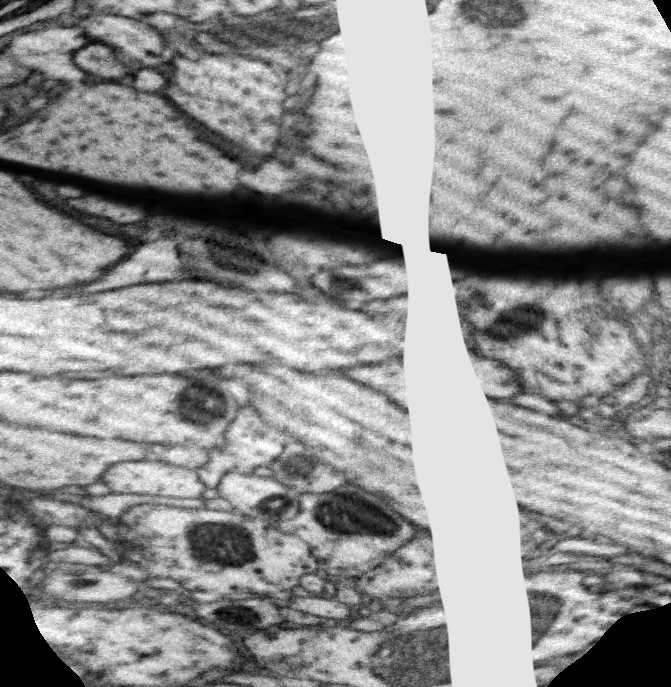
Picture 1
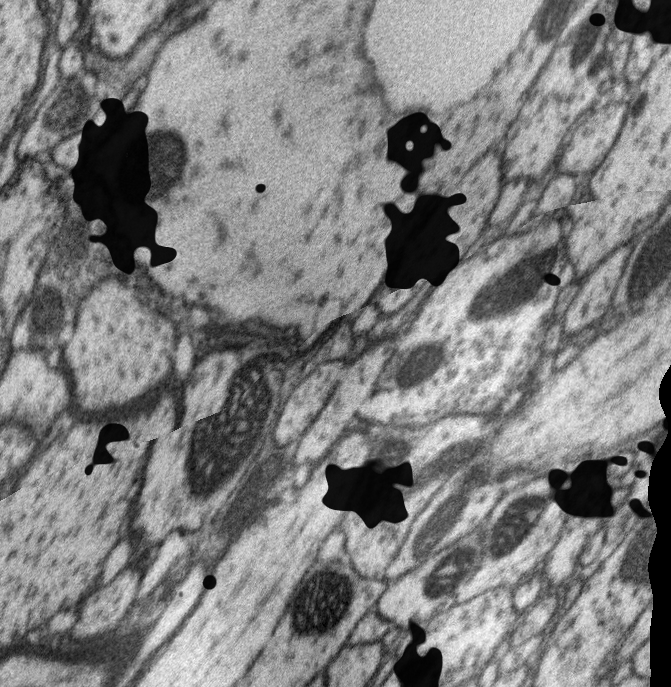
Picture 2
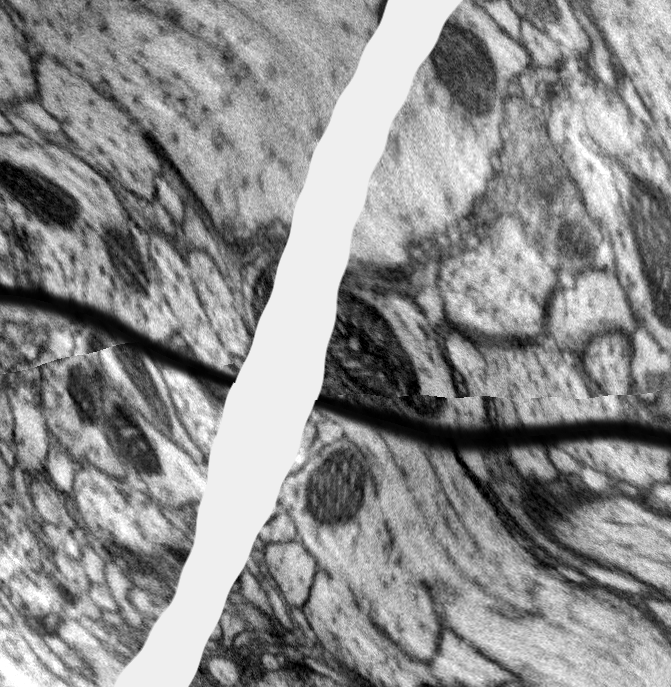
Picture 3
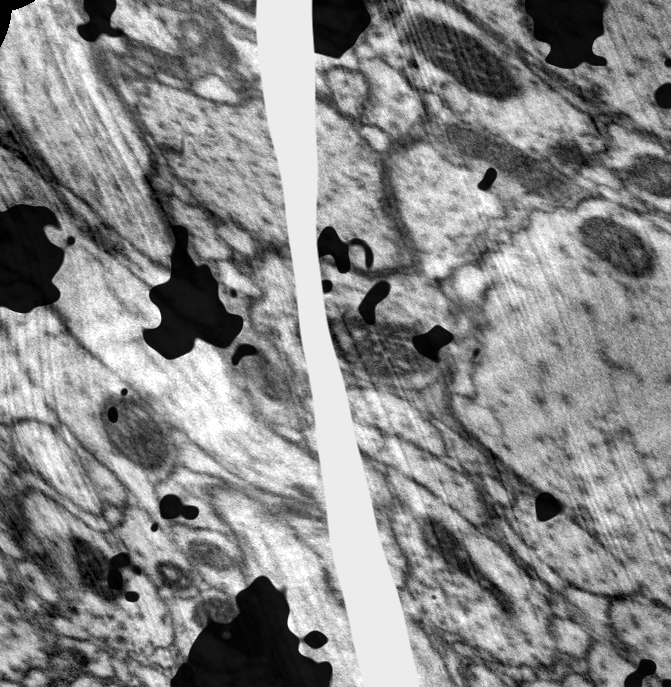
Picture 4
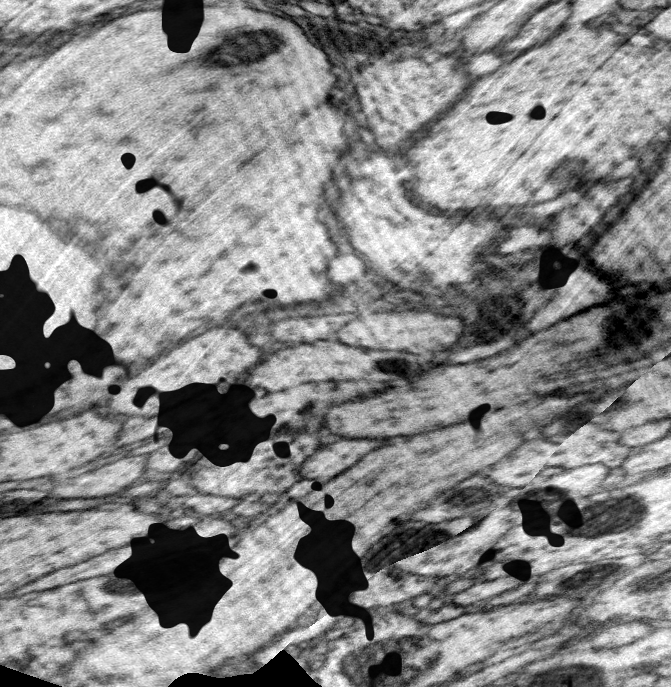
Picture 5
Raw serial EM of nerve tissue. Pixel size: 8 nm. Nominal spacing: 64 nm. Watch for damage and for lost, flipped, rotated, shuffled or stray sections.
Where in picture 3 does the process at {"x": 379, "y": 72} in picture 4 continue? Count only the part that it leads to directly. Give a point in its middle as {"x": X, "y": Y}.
{"x": 594, "y": 304}

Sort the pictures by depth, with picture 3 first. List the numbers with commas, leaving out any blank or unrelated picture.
3, 2, 4, 1, 5

